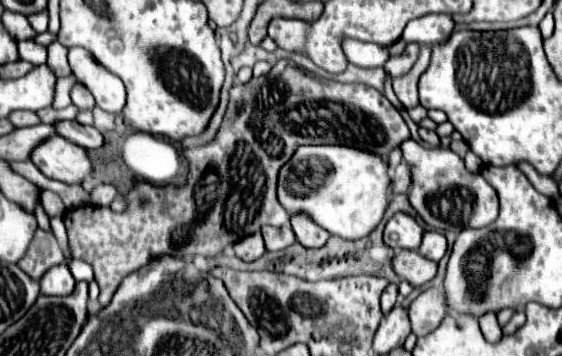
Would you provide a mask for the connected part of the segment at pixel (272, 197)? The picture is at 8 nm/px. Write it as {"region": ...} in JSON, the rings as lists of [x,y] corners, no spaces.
{"region":[[[280,60],[266,76],[252,78],[248,84],[240,84],[230,90],[230,104],[224,116],[224,124],[212,144],[184,150],[184,156],[190,162],[186,186],[174,188],[138,182],[126,196],[128,210],[124,214],[100,216],[100,206],[82,206],[76,210],[68,210],[64,216],[64,224],[68,228],[68,244],[72,254],[92,264],[96,282],[100,286],[98,300],[104,308],[110,304],[114,292],[128,274],[140,270],[160,256],[172,254],[182,260],[192,260],[194,256],[214,258],[222,254],[226,246],[234,246],[242,238],[260,232],[262,226],[288,224],[286,210],[276,202],[276,178],[280,166],[288,162],[296,152],[296,146],[340,144],[386,158],[406,138],[410,138],[410,130],[404,118],[378,90],[372,90],[364,84],[340,84],[330,80],[326,84],[320,84],[292,62]]]}

